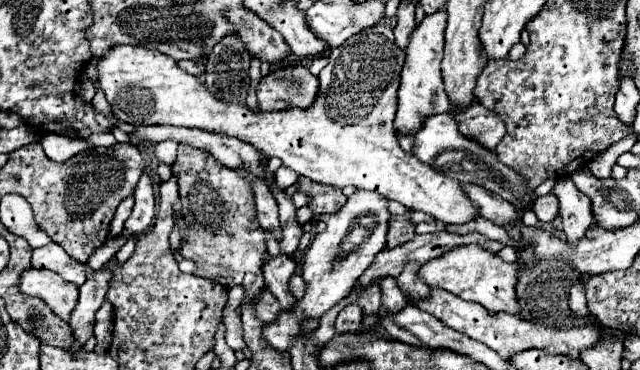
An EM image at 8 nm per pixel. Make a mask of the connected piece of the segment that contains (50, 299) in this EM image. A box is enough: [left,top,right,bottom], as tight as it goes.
[20,270,78,322]

